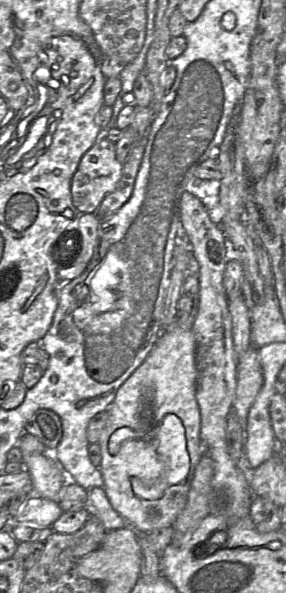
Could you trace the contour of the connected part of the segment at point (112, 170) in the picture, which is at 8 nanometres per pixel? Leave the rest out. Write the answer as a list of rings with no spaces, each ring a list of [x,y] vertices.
[[[106,137],[98,140],[81,158],[71,180],[73,205],[80,213],[95,214],[103,199],[113,192],[121,179],[123,164],[116,159],[115,144]]]

